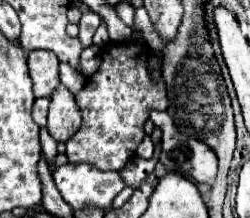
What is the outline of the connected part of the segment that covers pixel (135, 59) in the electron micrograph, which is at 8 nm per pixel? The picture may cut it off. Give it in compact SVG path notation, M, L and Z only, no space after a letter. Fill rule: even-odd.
M138 40L106 42L102 46L102 62L96 74L92 74L84 88L76 94L76 102L82 110L82 128L66 142L66 156L70 162L92 164L98 170L122 170L126 162L136 154L142 142L144 124L152 110L166 110L166 84L150 78L148 58L152 50Z

